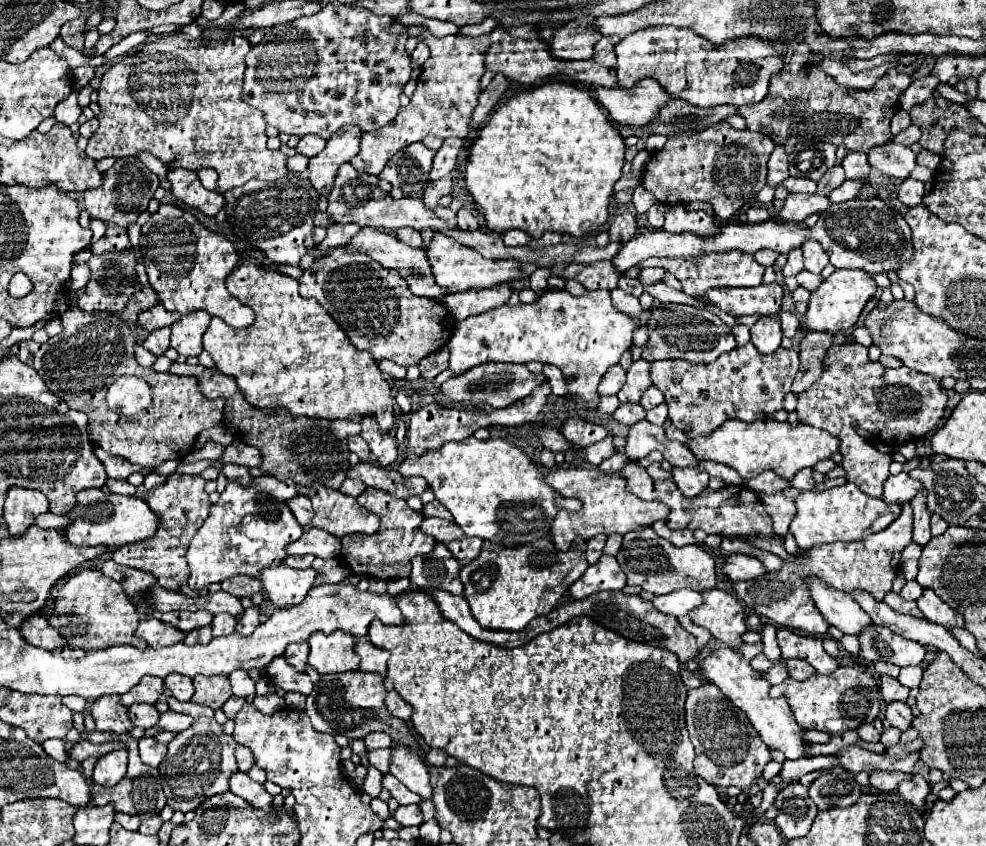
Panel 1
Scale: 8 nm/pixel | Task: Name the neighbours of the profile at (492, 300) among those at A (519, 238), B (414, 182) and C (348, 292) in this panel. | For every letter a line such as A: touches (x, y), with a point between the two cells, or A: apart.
A: apart
B: apart
C: touches (448, 310)

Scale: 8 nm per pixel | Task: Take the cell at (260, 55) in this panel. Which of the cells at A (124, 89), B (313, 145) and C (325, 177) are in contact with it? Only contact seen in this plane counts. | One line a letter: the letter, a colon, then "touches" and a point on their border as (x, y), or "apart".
A: touches (242, 86)
B: touches (314, 135)
C: touches (343, 127)

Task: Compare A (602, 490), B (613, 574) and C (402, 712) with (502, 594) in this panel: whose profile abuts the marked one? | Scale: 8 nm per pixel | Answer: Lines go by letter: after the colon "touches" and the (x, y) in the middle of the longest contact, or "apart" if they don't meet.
A: touches (570, 544)
B: touches (578, 579)
C: apart

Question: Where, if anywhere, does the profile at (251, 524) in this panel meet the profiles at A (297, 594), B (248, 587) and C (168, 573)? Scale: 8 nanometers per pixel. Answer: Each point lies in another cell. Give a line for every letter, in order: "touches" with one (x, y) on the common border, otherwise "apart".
A: touches (269, 567)
B: touches (240, 574)
C: touches (191, 539)

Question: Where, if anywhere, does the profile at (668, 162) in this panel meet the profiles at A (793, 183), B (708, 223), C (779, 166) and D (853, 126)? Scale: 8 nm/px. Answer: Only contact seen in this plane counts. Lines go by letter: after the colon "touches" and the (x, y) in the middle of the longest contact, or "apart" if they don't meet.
A: apart
B: touches (674, 204)
C: touches (767, 164)
D: touches (763, 134)

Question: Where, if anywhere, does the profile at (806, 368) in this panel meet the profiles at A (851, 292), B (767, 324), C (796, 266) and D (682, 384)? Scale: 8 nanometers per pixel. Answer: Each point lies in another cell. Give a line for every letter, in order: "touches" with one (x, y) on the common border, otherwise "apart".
A: touches (820, 331)
B: apart
C: apart
D: touches (797, 372)

